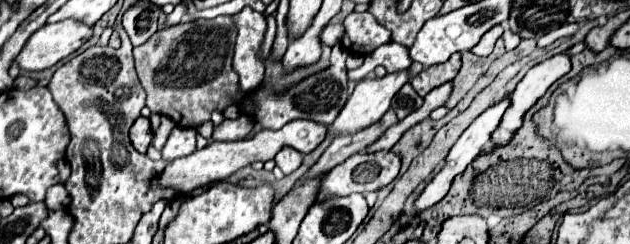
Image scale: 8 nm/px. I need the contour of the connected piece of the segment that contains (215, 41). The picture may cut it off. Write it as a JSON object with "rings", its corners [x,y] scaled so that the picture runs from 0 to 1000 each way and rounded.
{"rings":[[[367,70],[271,102],[246,127],[227,184],[214,193],[214,283],[233,373],[233,439],[240,463],[281,488],[278,504],[287,520],[316,520],[335,496],[338,455],[354,463],[363,430],[373,430],[373,389],[383,357],[379,307],[367,275],[370,193],[373,102],[367,102]]]}

